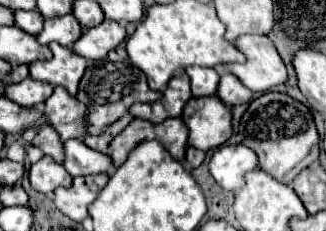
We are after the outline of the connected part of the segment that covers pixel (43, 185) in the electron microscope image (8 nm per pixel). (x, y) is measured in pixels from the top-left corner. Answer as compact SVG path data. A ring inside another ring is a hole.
M44 156L30 168L30 184L42 194L52 194L58 186L70 186L72 176L54 158Z

